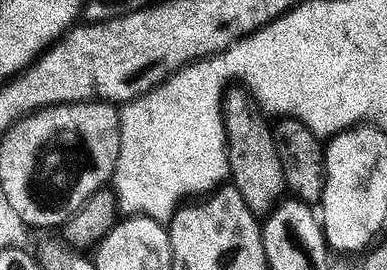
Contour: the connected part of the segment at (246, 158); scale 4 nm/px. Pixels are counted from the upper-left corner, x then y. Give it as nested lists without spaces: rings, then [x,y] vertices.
[[[226,90],[223,110],[225,135],[229,138],[229,174],[232,186],[237,187],[239,193],[243,193],[243,201],[247,201],[254,215],[268,216],[287,195],[279,149],[276,148],[276,139],[273,136],[274,128],[248,90]]]

